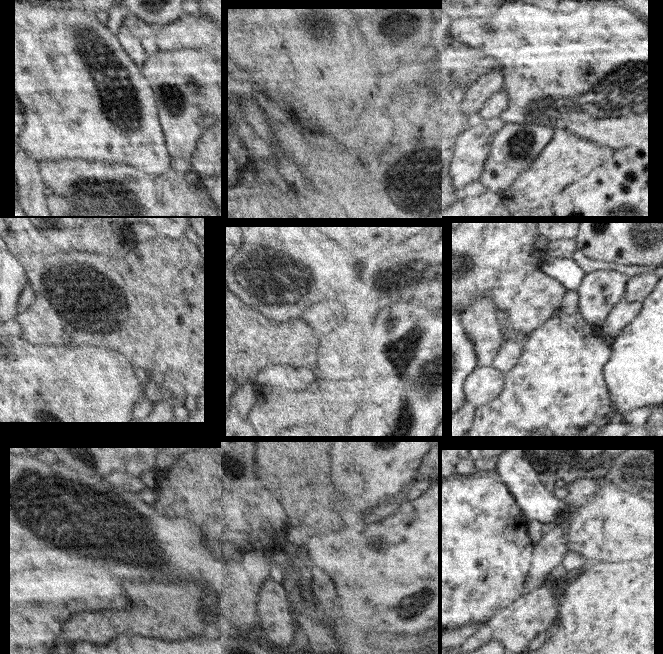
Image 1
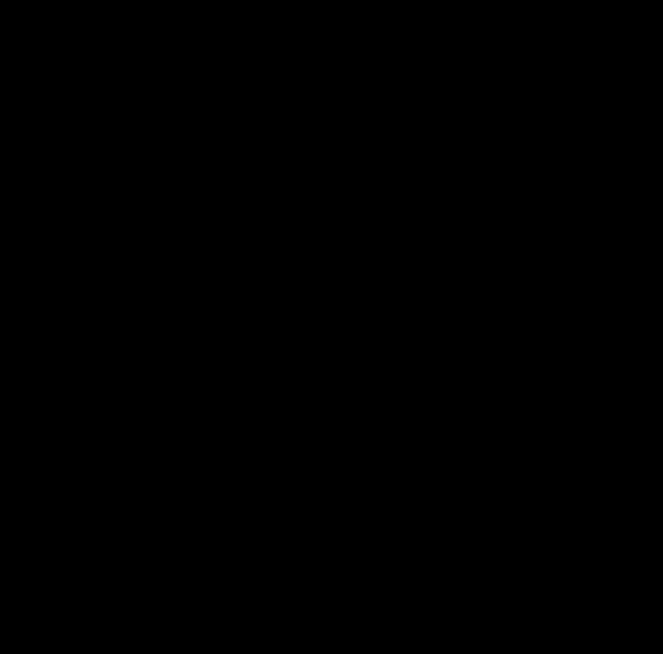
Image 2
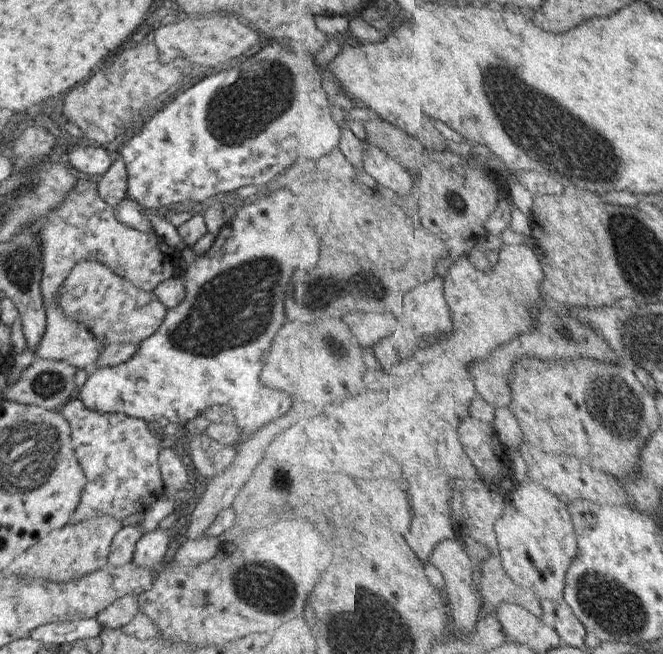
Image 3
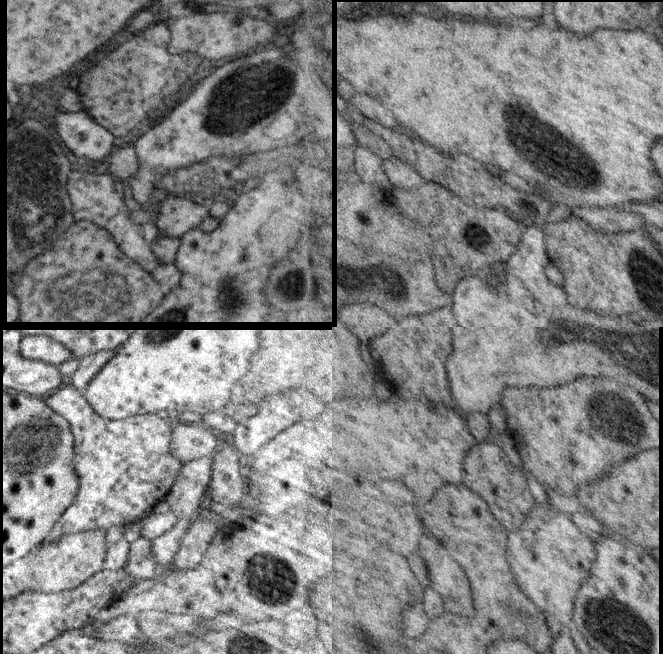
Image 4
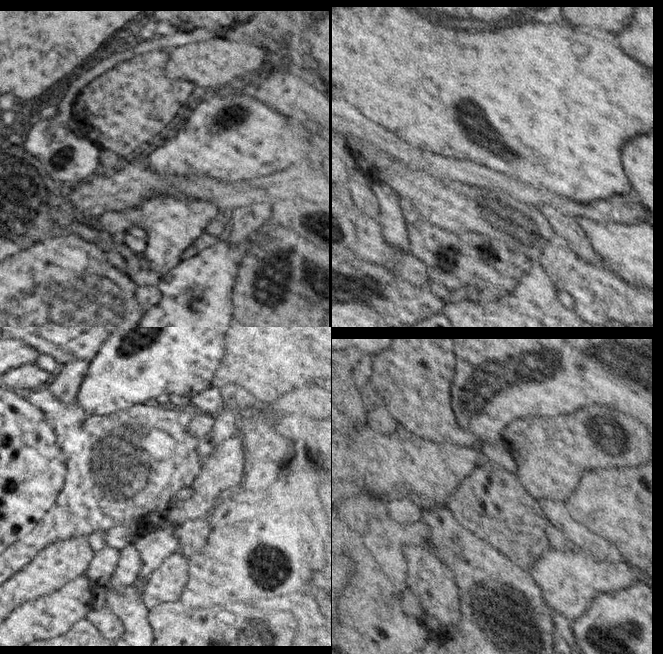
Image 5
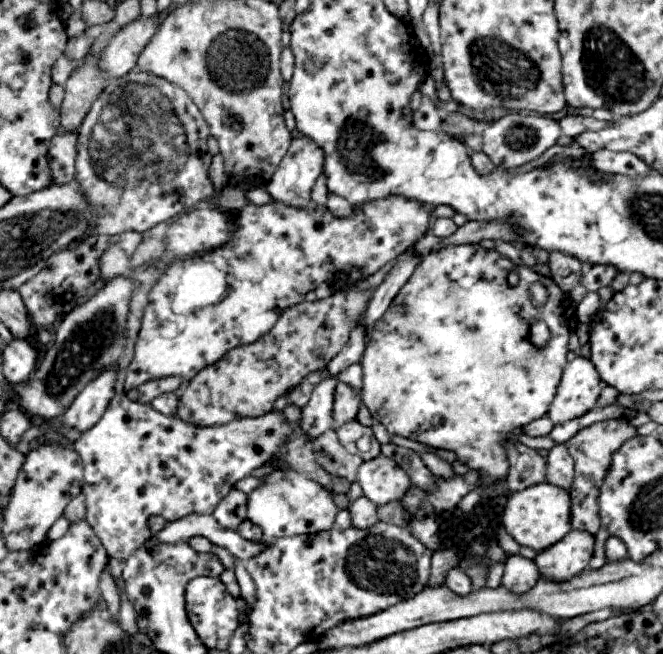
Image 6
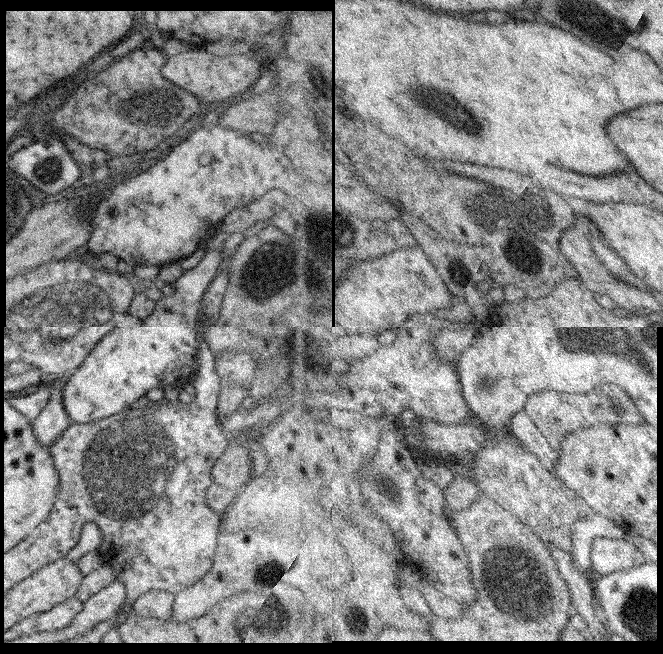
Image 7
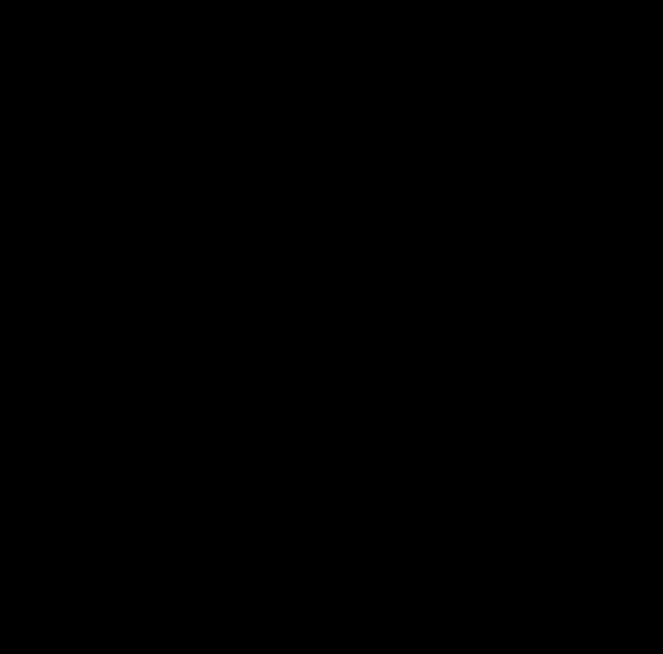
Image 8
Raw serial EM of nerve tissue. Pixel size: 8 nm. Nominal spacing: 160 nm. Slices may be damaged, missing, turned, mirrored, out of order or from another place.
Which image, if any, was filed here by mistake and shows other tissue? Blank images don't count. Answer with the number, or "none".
6

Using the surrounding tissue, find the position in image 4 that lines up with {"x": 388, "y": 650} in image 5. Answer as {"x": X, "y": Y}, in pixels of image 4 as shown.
{"x": 395, "y": 639}

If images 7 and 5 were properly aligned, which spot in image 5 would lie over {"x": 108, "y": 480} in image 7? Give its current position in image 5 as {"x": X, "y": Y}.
{"x": 108, "y": 476}

